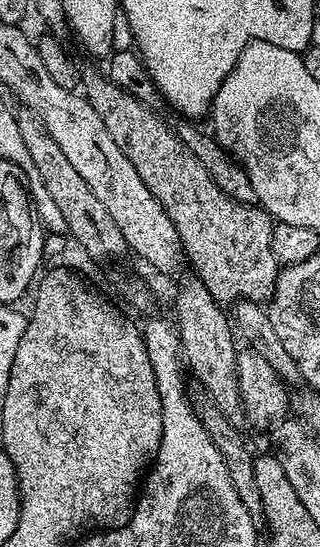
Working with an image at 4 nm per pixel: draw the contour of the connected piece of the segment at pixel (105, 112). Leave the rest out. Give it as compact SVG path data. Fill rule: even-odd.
M81 68L79 84L85 99L95 106L95 114L103 118L103 126L107 126L115 146L123 150L127 162L135 166L135 174L143 178L147 190L167 210L167 218L171 218L181 239L184 259L188 267L190 264L197 271L196 279L211 290L211 298L222 306L243 300L268 301L279 271L273 253L273 217L260 206L240 204L223 194L203 162L187 150L176 131L168 128L142 97L112 84L102 69L100 72L97 68Z

